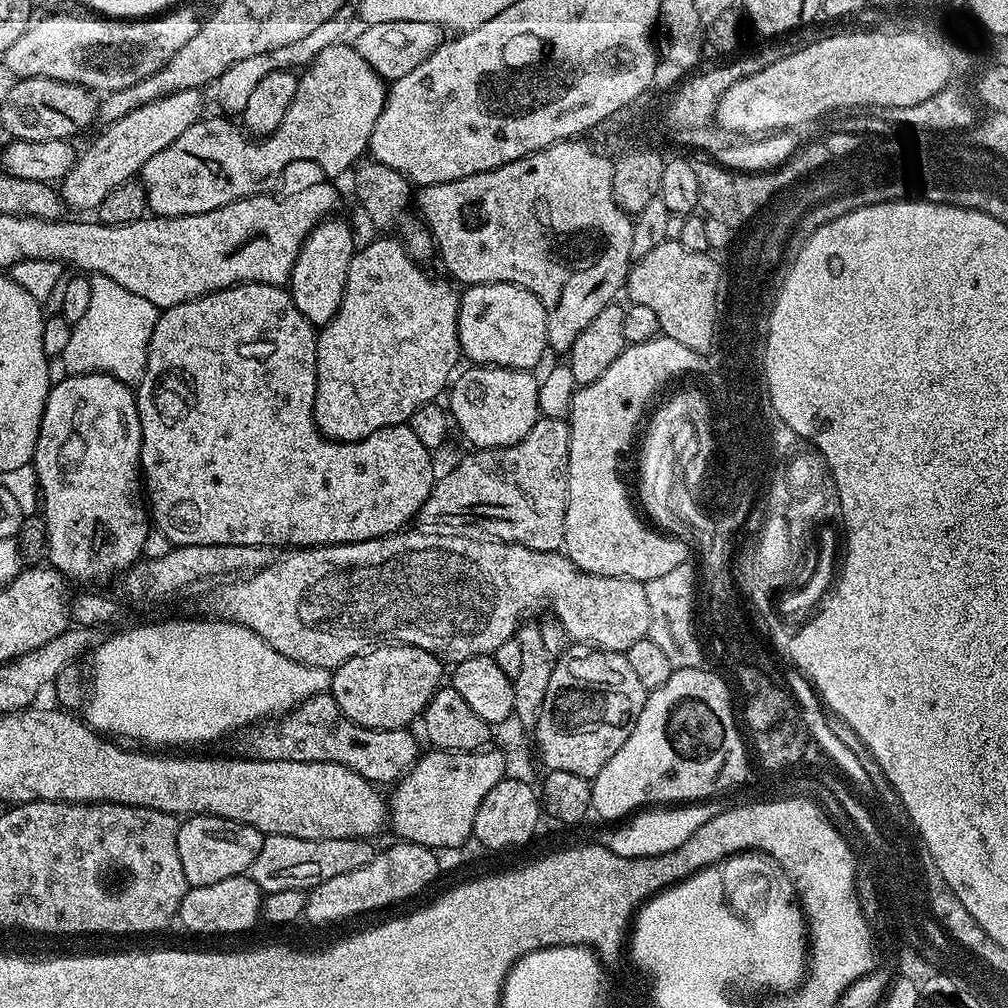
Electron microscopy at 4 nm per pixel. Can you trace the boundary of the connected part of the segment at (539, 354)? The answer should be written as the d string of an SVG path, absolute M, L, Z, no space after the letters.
M474 284L460 292L458 342L463 359L476 366L535 369L535 364L549 351L546 310L530 290L517 284Z

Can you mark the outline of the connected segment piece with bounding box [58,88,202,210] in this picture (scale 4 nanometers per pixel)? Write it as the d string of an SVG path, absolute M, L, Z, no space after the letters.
M194 88L175 92L107 125L103 129L105 132L85 152L81 151L77 155L74 167L59 181L60 199L69 209L96 210L112 190L131 181L142 170L142 166L146 166L146 162L158 154L158 150L166 150L166 146L170 146L178 134L186 134L189 126L201 119L200 96L201 93Z

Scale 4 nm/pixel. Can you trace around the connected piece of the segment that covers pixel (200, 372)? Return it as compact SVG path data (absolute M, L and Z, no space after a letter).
M236 284L232 288L223 288L217 292L206 294L197 300L182 302L173 308L165 308L159 313L157 325L154 326L153 334L150 336L148 357L146 358L145 372L141 380L135 385L136 405L140 411L140 425L142 426L142 446L140 447L140 470L143 483L146 485L146 504L150 509L150 520L157 529L160 530L172 546L210 546L211 544L245 544L246 546L262 546L273 550L303 550L314 548L325 544L353 544L354 542L366 542L376 540L379 536L391 536L401 530L407 529L411 520L415 521L420 514L420 508L426 502L426 498L436 483L438 472L432 469L433 453L422 442L418 442L418 437L414 435L414 430L410 430L407 424L390 426L370 434L365 440L356 440L352 444L342 444L338 440L325 440L320 435L318 426L314 422L314 394L316 393L316 337L317 329L305 316L294 306L291 291L287 287L279 284Z

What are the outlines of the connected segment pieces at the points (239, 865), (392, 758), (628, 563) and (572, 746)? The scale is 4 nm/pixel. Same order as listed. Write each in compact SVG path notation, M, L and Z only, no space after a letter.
M192 814L178 824L178 858L182 861L182 874L193 888L214 886L222 878L243 876L251 869L258 850L262 850L265 833L254 826L234 822L217 816Z
M319 692L316 696L311 696L303 700L296 708L291 708L288 712L285 712L283 716L279 718L269 718L267 720L261 720L259 724L253 724L239 733L236 748L241 757L249 760L285 760L286 762L334 762L338 766L346 766L350 770L354 770L354 774L358 774L362 778L366 778L374 786L381 786L380 784L388 784L387 786L395 785L396 781L403 778L406 773L412 769L412 765L415 764L417 756L421 755L422 748L416 745L416 736L412 733L412 730L408 728L396 728L392 732L386 730L374 730L373 728L363 728L358 726L354 722L350 722L350 718L346 718L346 714L342 714L342 710L338 706L338 702L334 702L334 698L328 692Z
M661 334L646 342L625 346L622 354L618 354L618 358L606 366L602 378L594 378L594 382L577 387L566 420L569 428L568 505L565 508L562 547L575 568L599 576L625 576L647 582L674 570L674 566L682 566L682 562L690 559L687 539L665 534L636 517L632 500L620 481L620 451L631 442L640 424L640 415L651 402L652 395L671 376L679 377L694 366L695 355L690 346L682 346L682 342L674 342L674 338Z
M572 642L567 650L554 660L554 665L550 684L534 725L534 748L538 753L539 763L544 763L545 769L570 770L570 774L578 774L591 781L600 773L602 766L606 766L606 762L610 762L610 758L618 754L622 742L630 738L638 722L638 714L642 714L648 692L642 682L638 682L627 655L619 652L605 652L591 644Z

